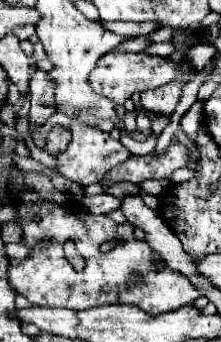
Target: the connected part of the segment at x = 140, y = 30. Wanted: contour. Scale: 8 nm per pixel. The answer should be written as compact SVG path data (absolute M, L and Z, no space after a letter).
M101 22L107 30L119 34L119 36L145 36L155 32L159 26L151 24L133 24L133 22Z

